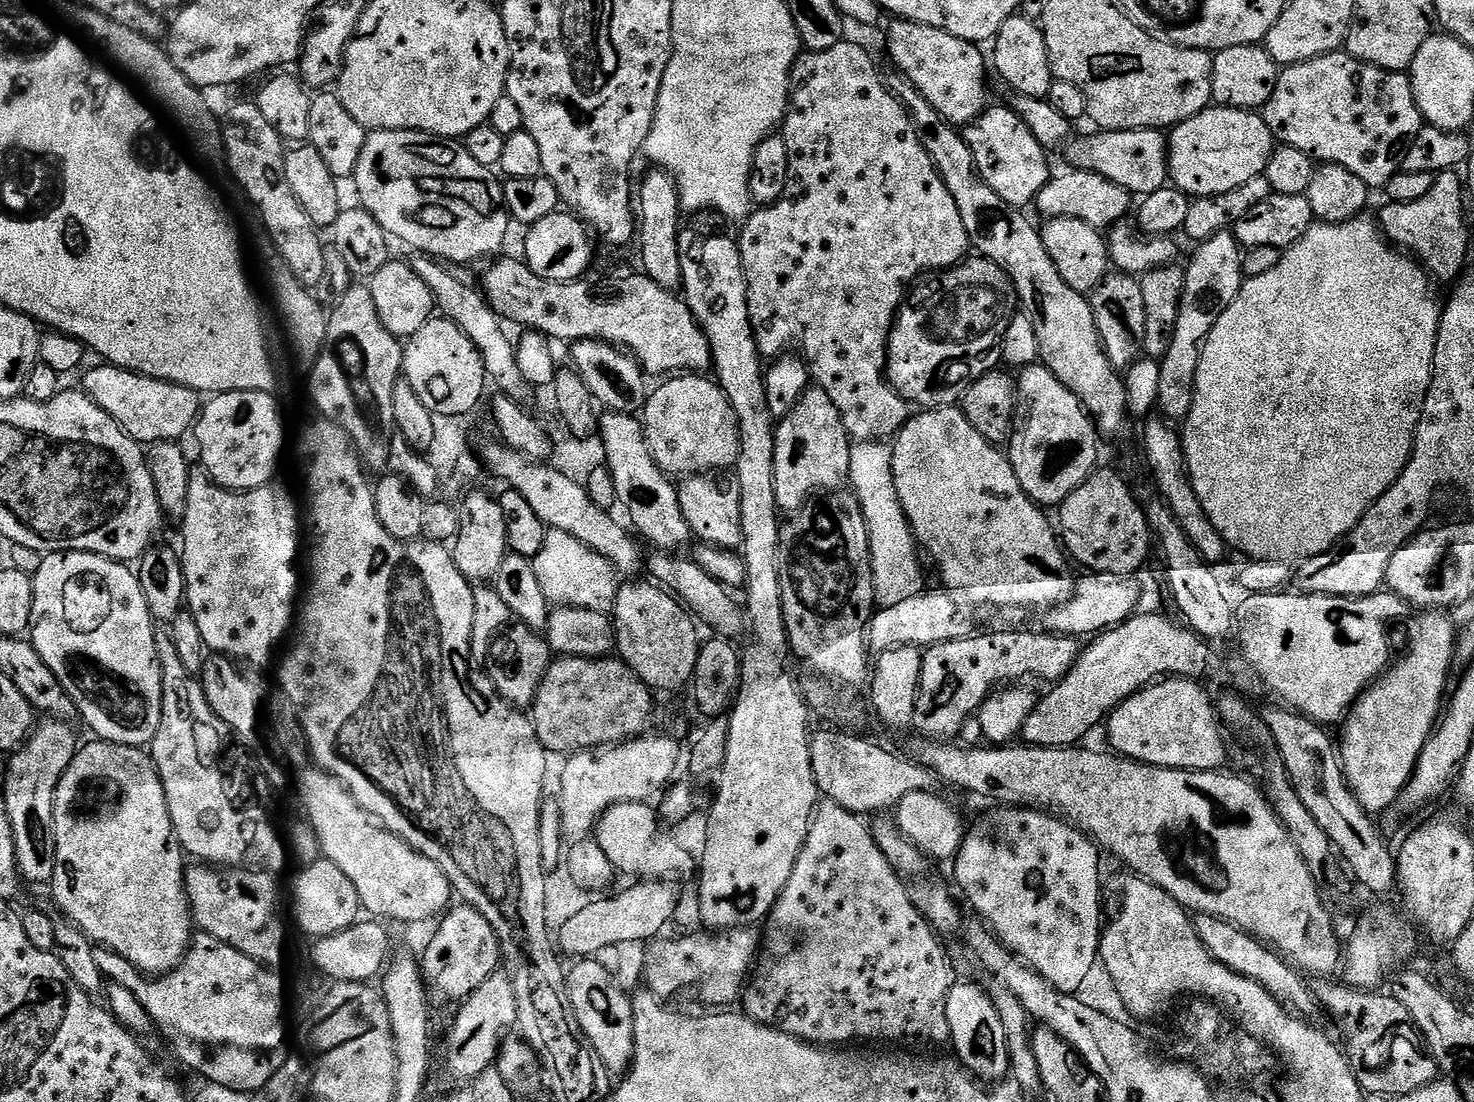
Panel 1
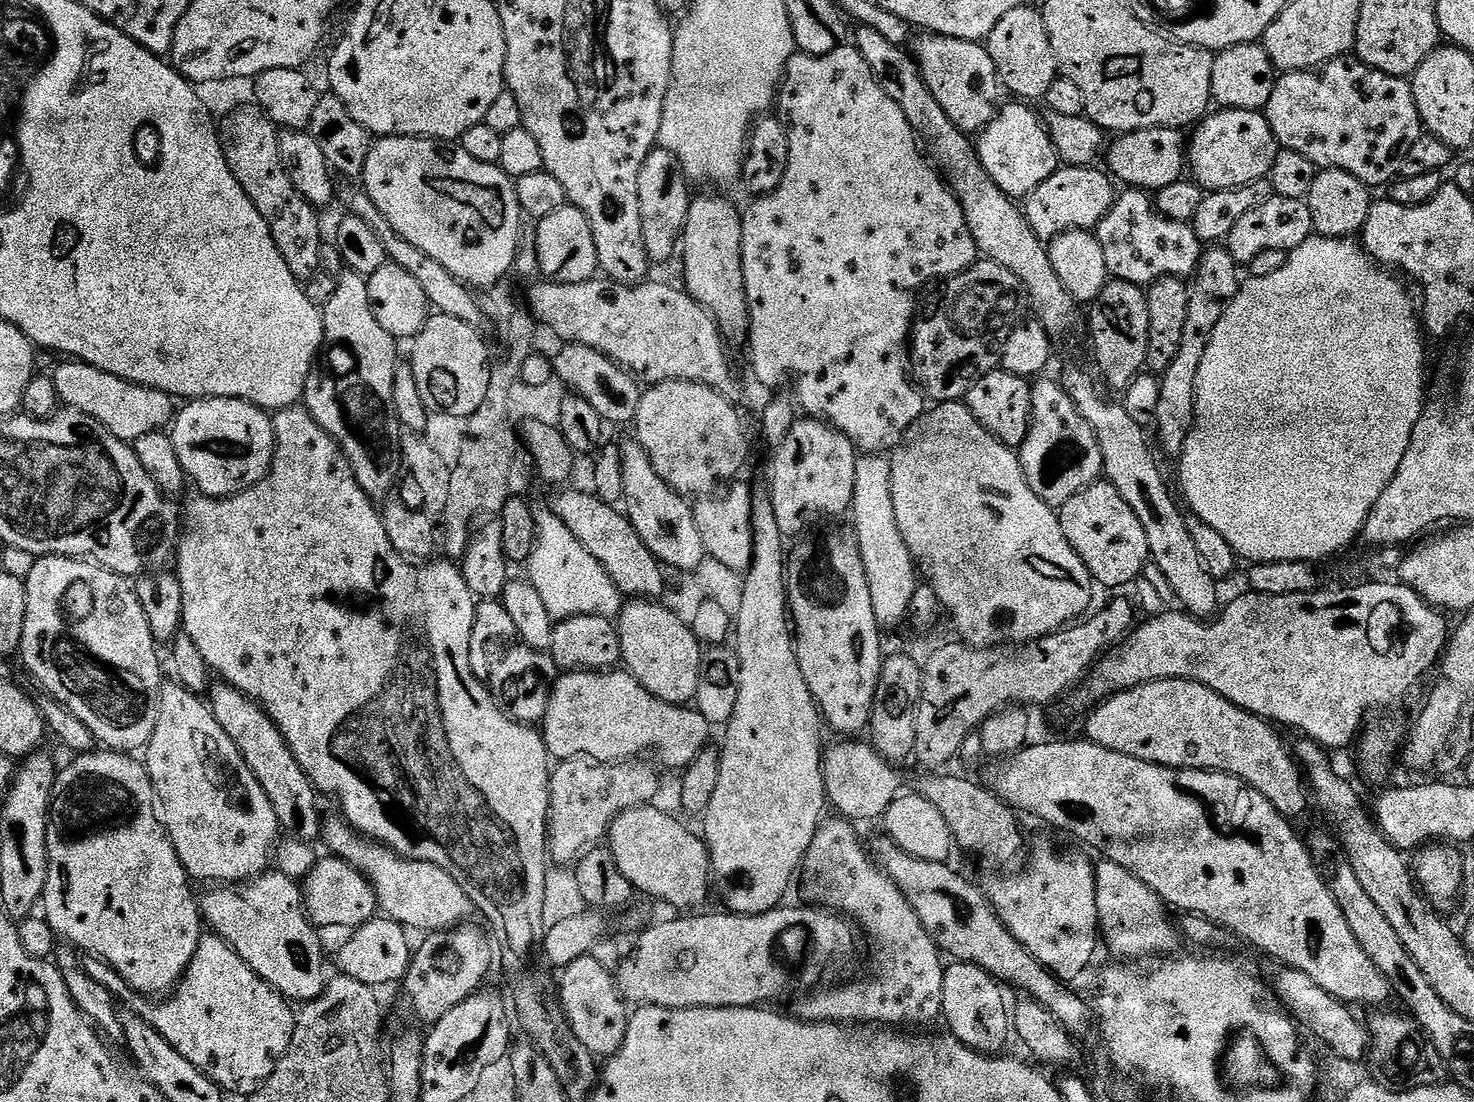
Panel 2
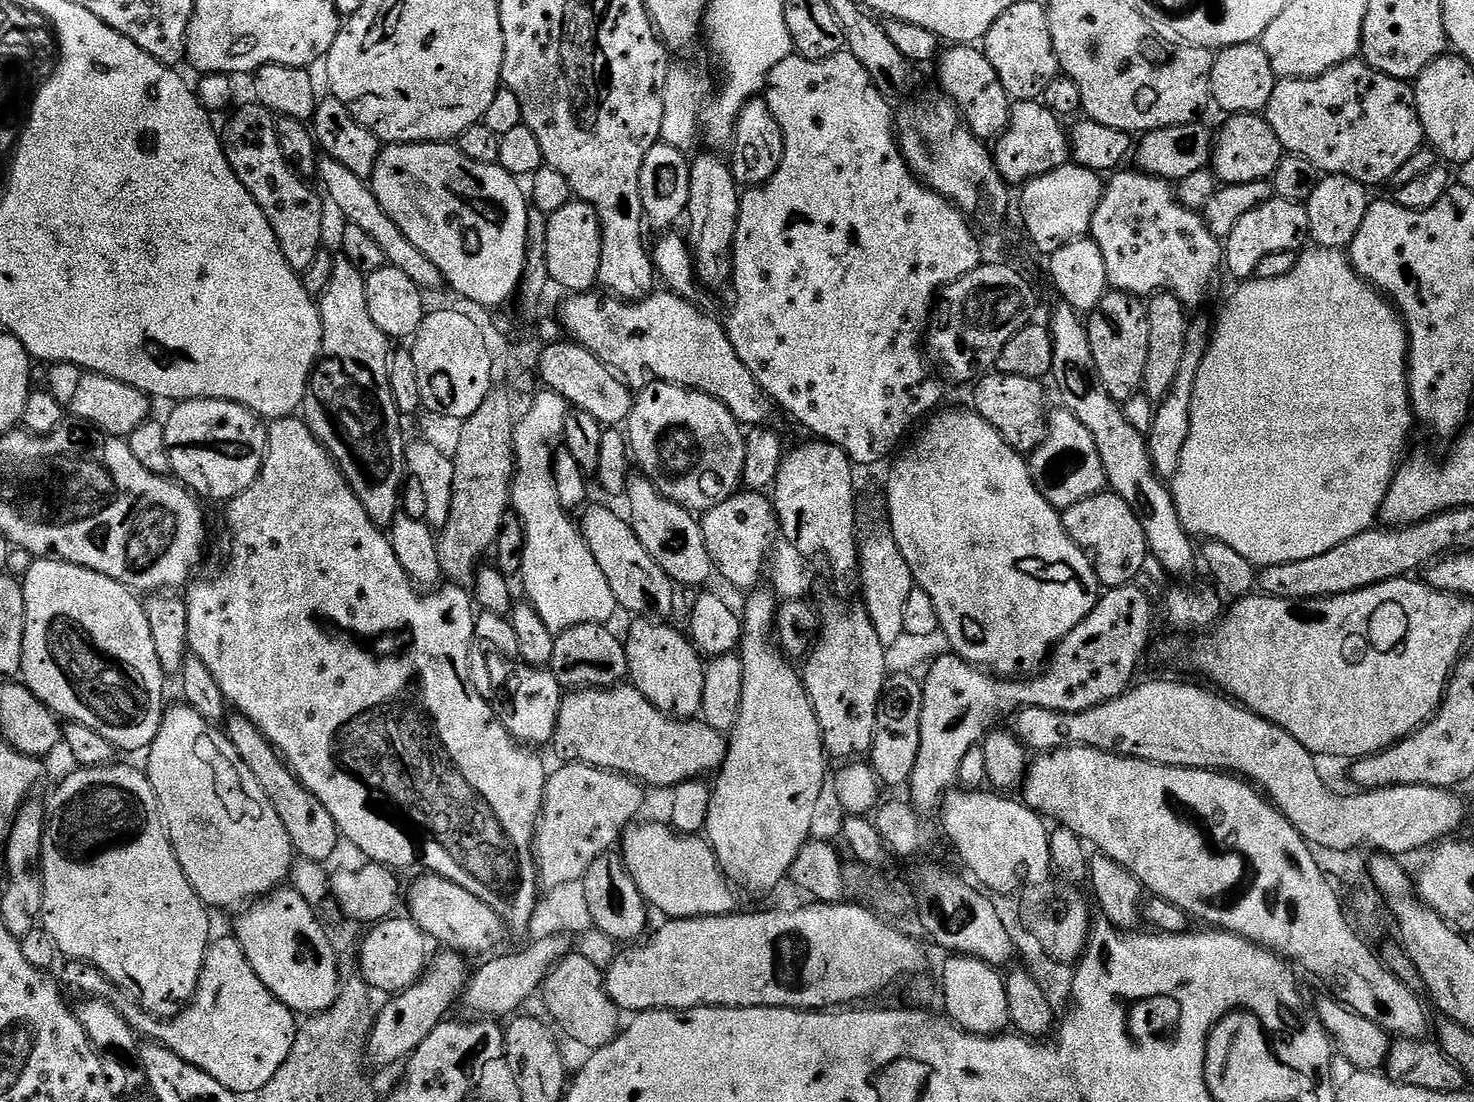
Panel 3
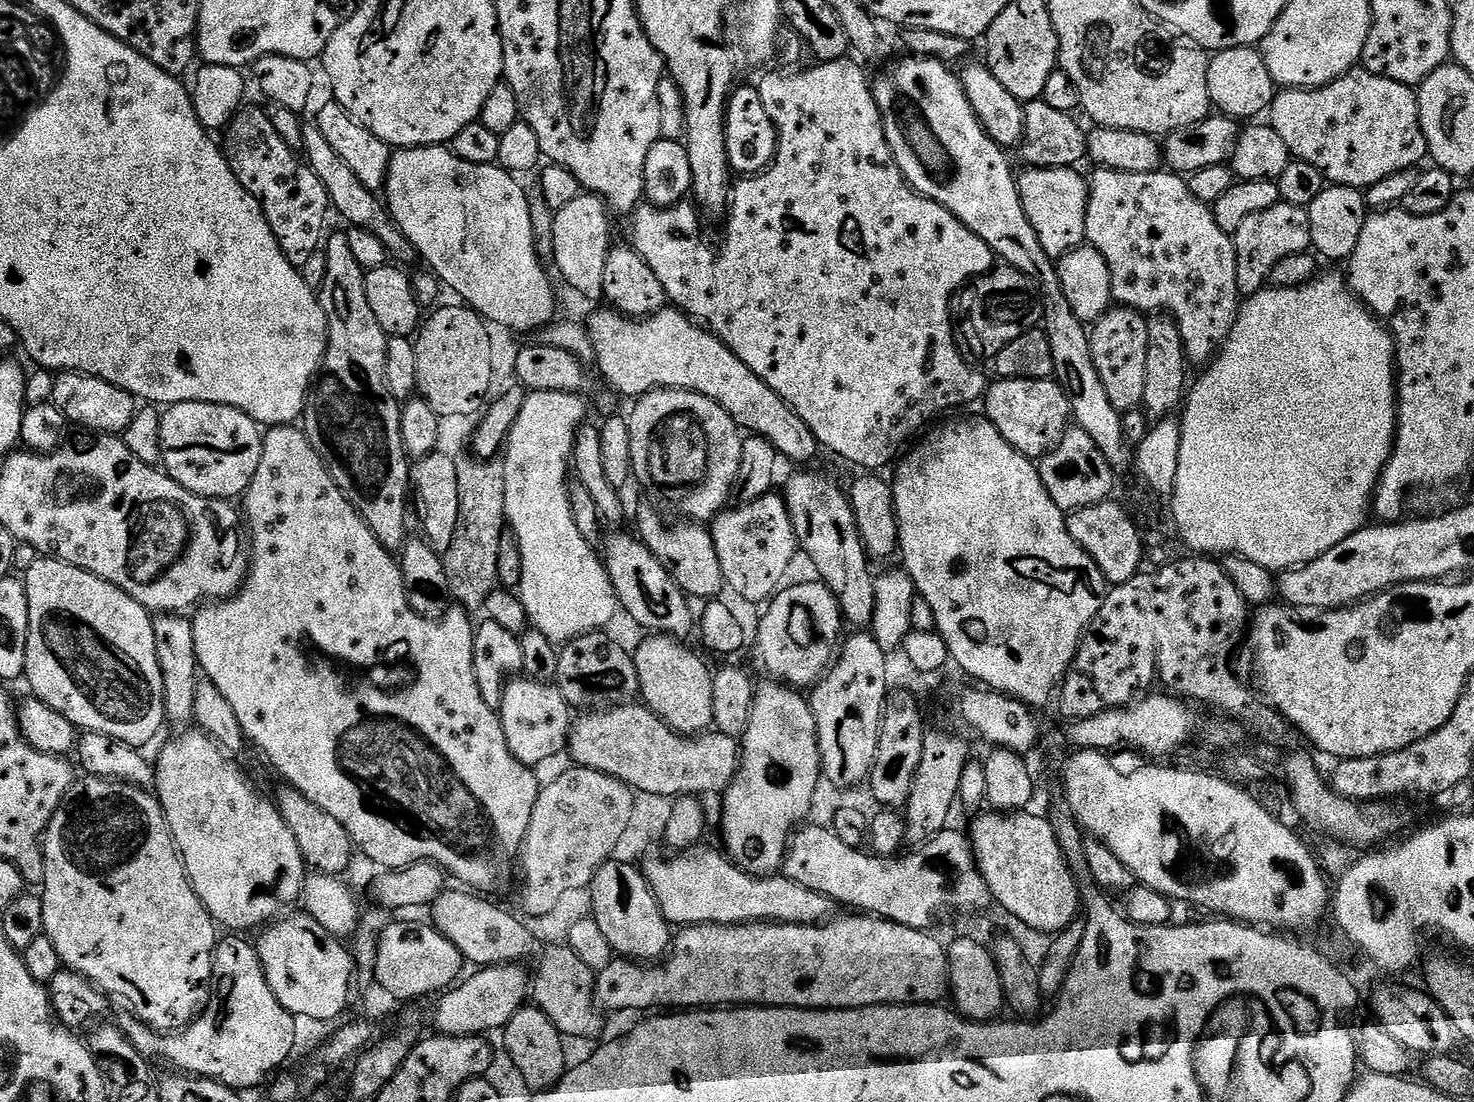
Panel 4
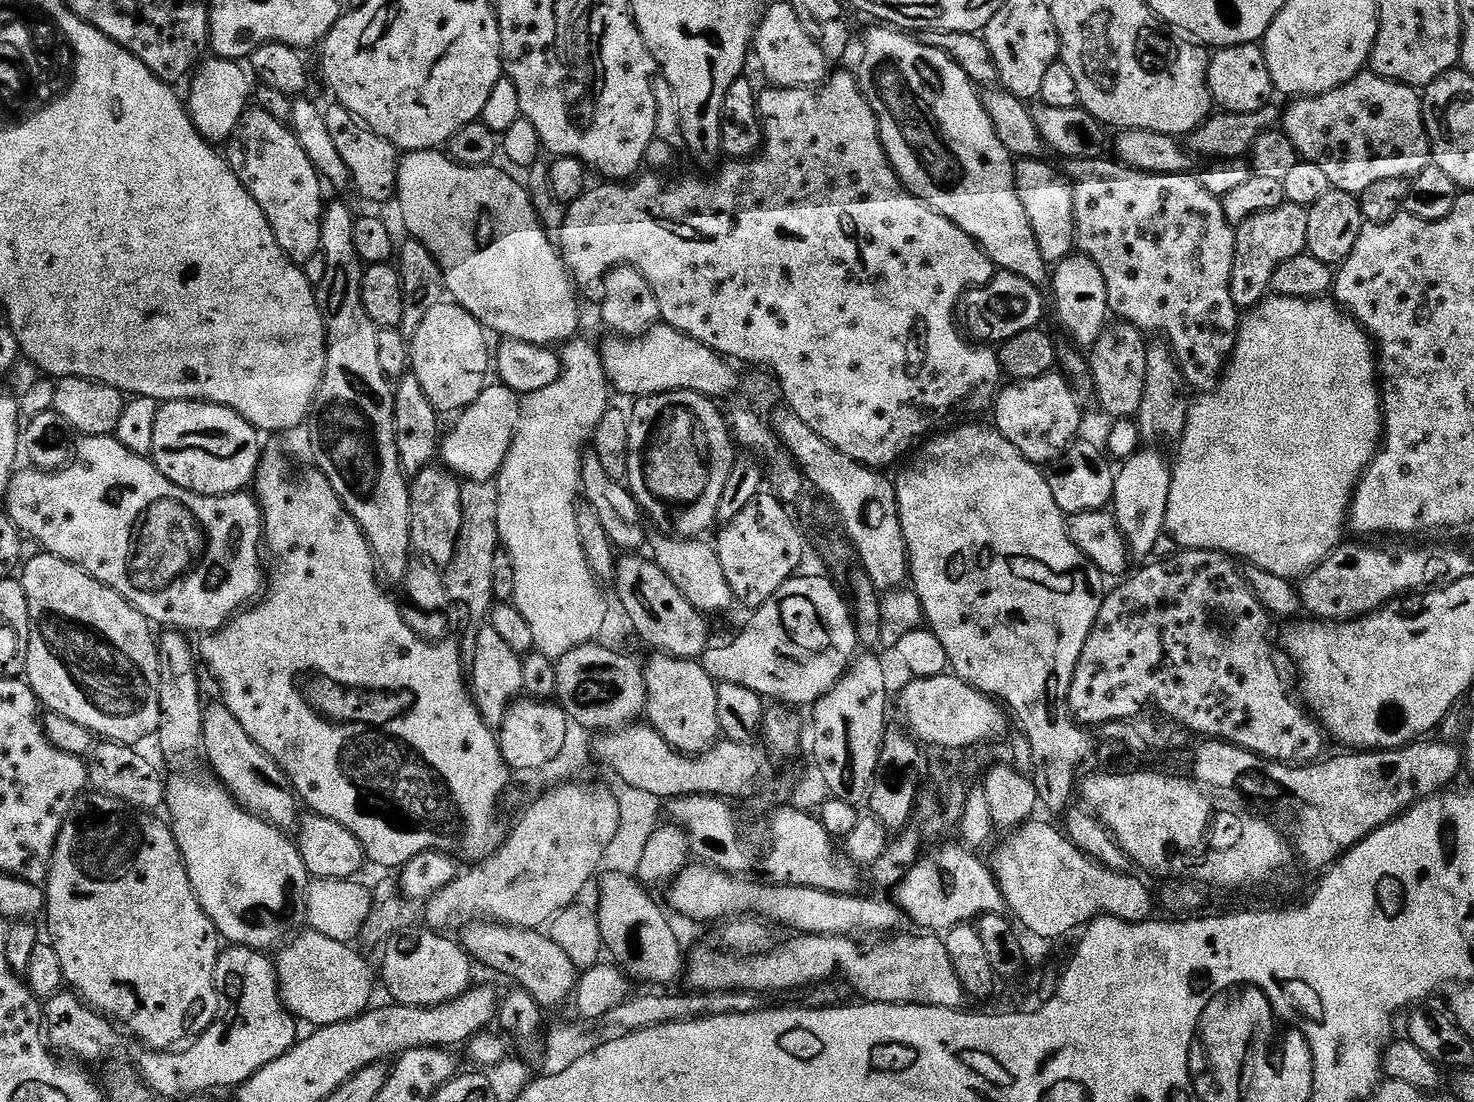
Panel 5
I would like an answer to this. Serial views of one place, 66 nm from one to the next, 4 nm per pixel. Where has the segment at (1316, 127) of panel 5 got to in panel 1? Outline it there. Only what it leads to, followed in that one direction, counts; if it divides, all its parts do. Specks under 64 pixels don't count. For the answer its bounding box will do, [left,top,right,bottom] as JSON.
[1262,50,1422,190]

